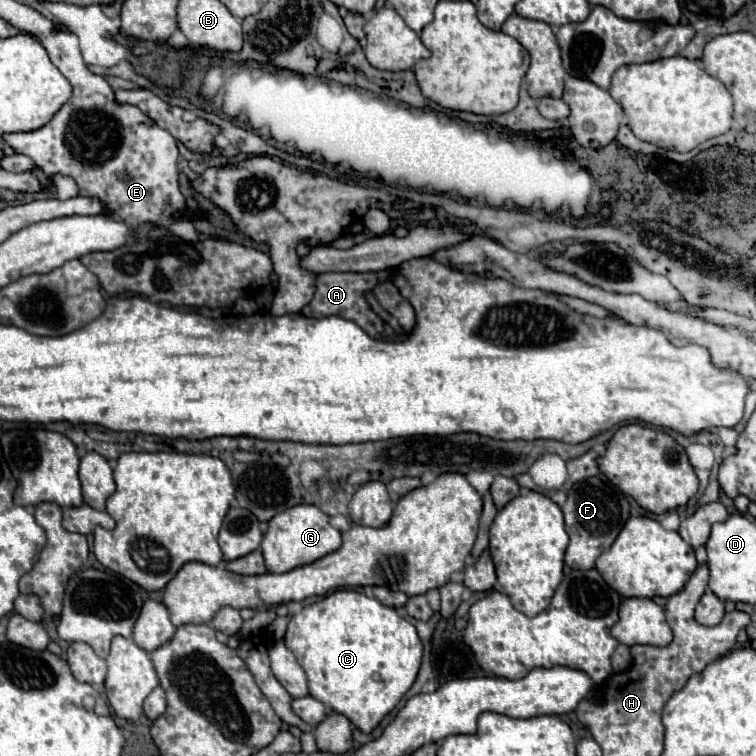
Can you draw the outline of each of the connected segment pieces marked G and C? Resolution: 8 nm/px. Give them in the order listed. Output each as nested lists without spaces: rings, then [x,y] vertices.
[[[298,504],[292,508],[286,508],[284,512],[276,514],[268,522],[268,532],[262,538],[262,554],[264,564],[268,572],[288,572],[292,568],[310,564],[334,550],[338,550],[342,544],[340,532],[328,524],[328,516],[310,504]]]
[[[354,589],[336,590],[318,602],[304,606],[302,612],[294,614],[288,622],[284,642],[308,676],[310,694],[326,708],[344,714],[364,734],[370,734],[380,720],[396,708],[414,684],[422,660],[422,642],[416,628],[408,620],[400,618],[394,608],[384,606],[376,598],[368,598]]]

